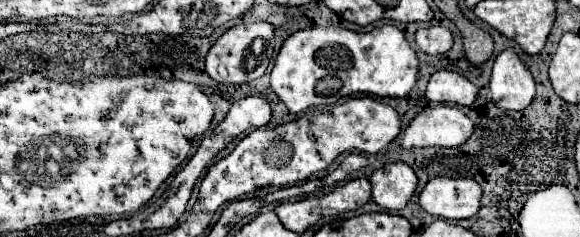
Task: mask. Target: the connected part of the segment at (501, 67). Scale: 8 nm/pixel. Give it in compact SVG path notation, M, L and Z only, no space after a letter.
M513 48L495 58L489 88L493 102L503 110L523 110L535 98L535 80Z

